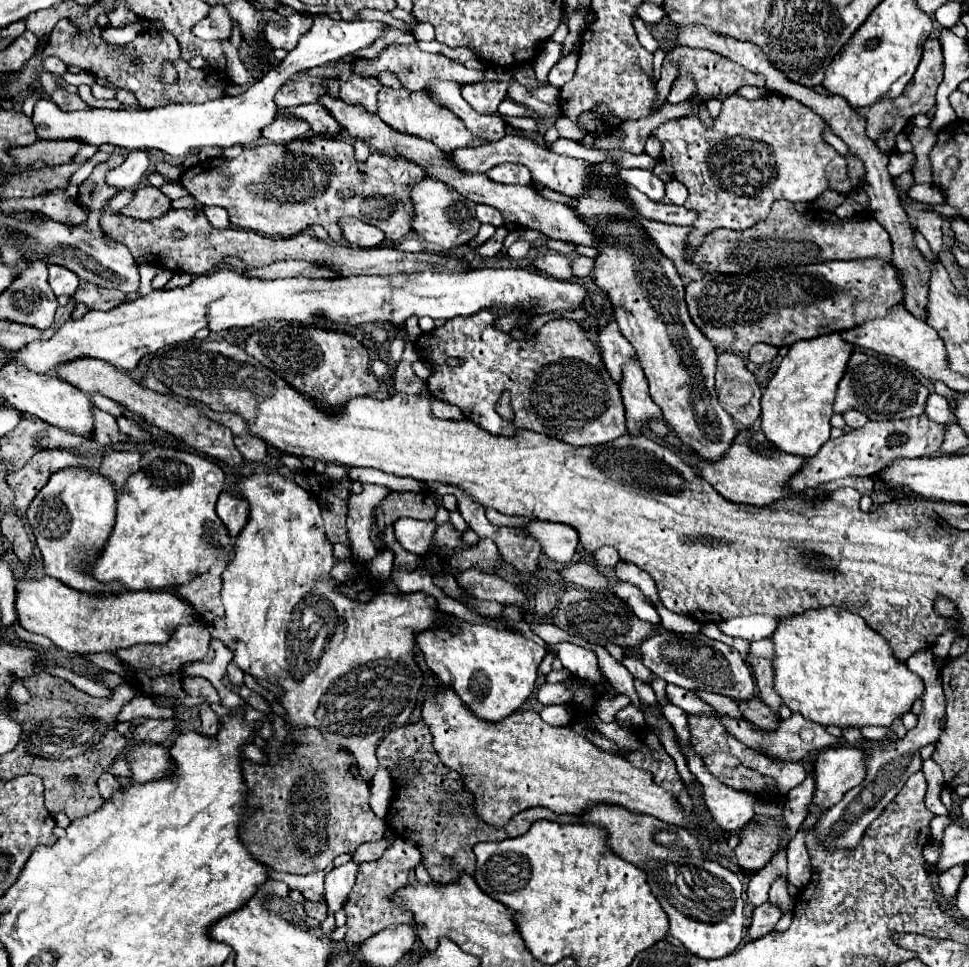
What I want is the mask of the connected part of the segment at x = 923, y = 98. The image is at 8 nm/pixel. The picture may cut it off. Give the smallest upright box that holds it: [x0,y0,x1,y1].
[857,38,943,154]

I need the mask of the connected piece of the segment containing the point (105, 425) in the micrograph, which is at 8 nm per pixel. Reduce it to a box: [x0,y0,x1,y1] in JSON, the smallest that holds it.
[91,406,129,446]

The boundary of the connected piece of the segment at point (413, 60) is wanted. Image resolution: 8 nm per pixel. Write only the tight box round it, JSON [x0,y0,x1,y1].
[351,44,527,106]

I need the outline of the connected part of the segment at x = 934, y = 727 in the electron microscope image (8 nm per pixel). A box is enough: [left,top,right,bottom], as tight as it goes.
[813,650,945,850]

